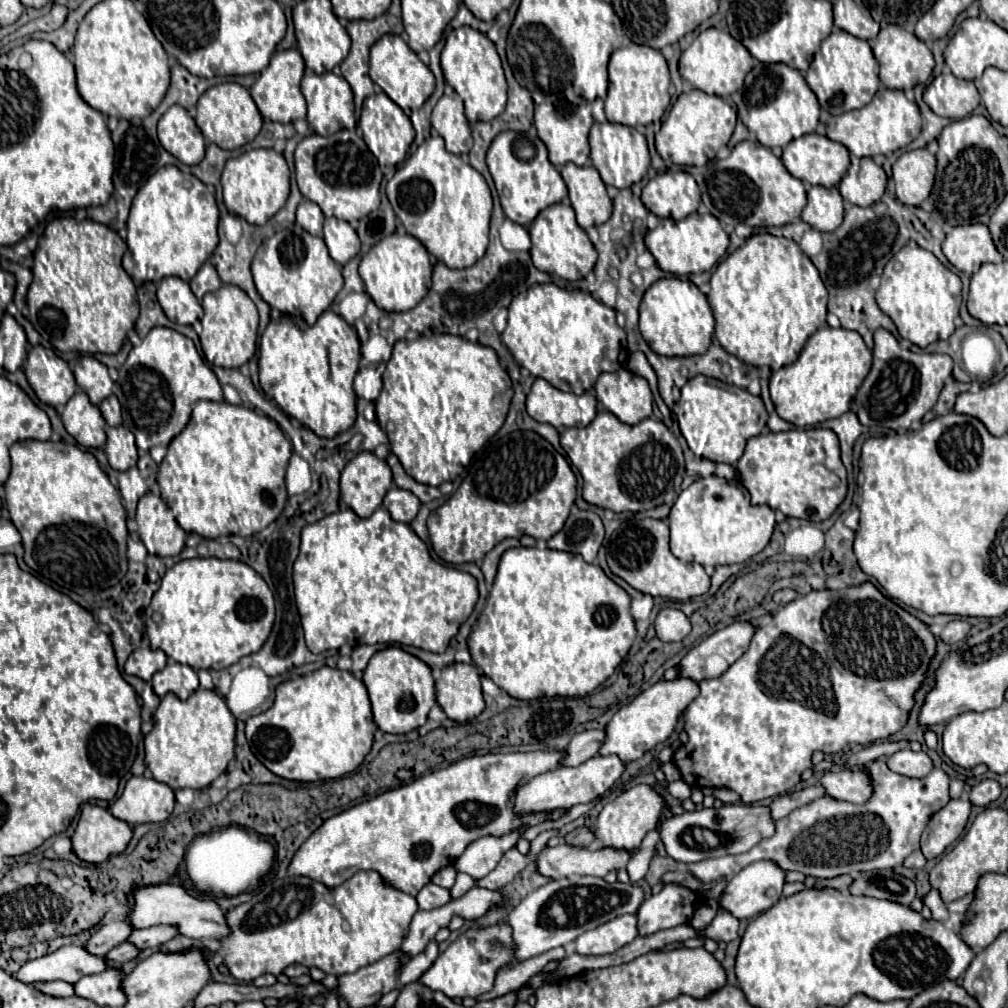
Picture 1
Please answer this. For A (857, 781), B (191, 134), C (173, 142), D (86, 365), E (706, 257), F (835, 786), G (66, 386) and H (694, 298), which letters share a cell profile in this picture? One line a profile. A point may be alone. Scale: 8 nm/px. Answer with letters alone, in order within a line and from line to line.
A F
B C
D
E
G
H

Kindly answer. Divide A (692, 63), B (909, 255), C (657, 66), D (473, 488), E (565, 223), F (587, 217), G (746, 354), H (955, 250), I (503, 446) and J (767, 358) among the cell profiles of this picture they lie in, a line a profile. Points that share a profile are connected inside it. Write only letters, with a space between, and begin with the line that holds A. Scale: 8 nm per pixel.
A
B
C
D I
E
F
G J
H

